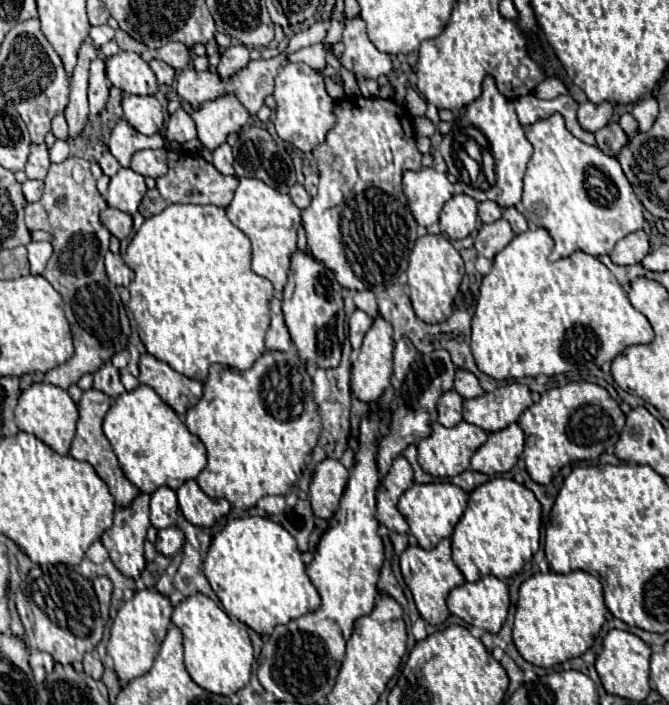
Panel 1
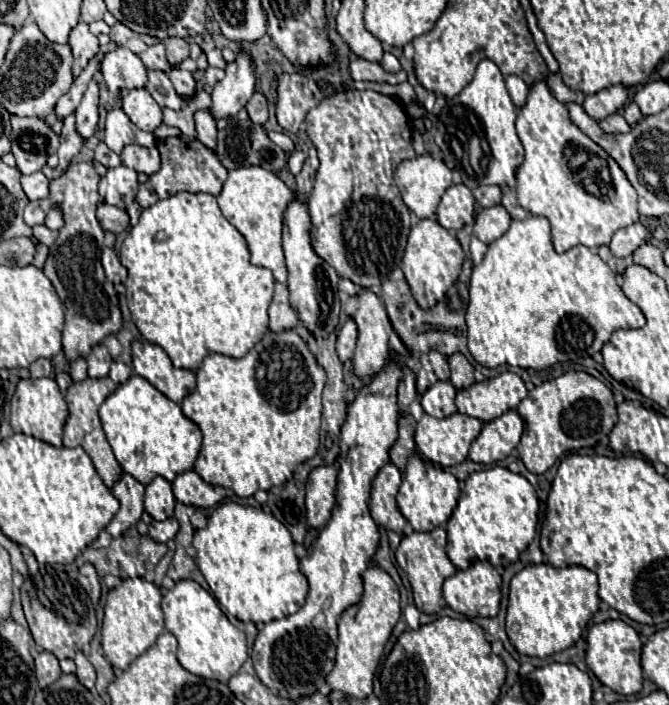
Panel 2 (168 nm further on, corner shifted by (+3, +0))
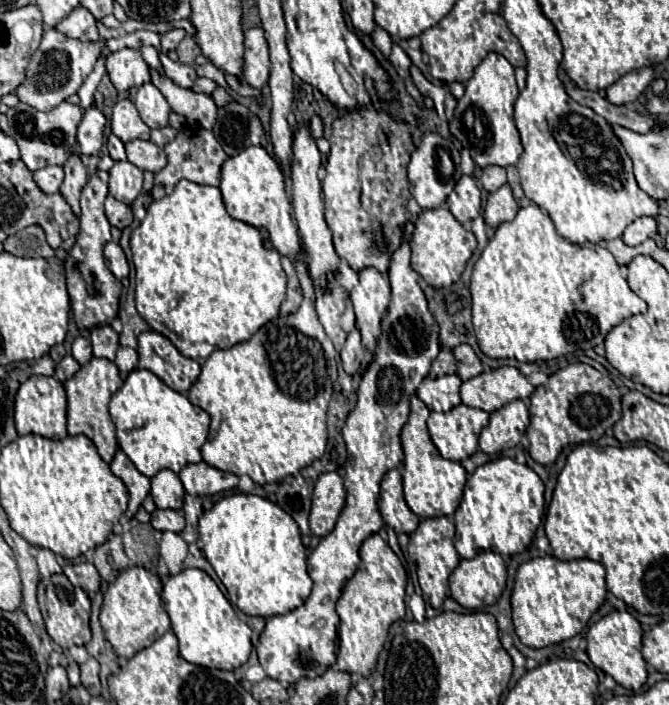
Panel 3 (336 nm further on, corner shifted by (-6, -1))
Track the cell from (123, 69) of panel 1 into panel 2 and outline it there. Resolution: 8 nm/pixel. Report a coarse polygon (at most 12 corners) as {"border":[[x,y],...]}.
{"border":[[128,47],[106,53],[100,71],[110,91],[140,89],[144,63]]}

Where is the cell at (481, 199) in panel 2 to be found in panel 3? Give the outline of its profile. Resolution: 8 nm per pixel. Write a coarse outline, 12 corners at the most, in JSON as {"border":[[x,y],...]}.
{"border":[[499,166],[485,168],[479,174],[483,190],[495,192],[507,182]]}

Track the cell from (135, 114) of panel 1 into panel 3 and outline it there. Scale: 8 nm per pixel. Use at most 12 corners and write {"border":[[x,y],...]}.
{"border":[[143,84],[135,106],[149,128],[165,128],[171,108],[165,96]]}

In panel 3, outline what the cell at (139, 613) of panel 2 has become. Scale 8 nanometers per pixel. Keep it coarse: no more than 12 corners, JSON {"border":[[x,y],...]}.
{"border":[[121,570],[99,620],[127,660],[171,628],[159,576]]}

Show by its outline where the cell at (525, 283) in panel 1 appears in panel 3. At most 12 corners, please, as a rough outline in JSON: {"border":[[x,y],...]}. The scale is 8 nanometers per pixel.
{"border":[[539,206],[473,266],[489,358],[589,350],[647,304]]}

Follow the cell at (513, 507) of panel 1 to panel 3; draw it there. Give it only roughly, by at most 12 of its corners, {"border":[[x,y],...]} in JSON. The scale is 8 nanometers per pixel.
{"border":[[497,458],[465,484],[455,550],[513,556],[545,512],[543,482]]}

